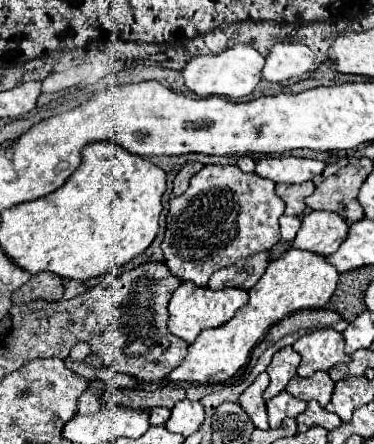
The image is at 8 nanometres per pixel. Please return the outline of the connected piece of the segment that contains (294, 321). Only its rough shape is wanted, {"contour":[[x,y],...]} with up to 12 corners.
{"contour":[[298,310],[274,324],[254,348],[260,354],[300,328],[326,328],[342,316],[334,310]]}

